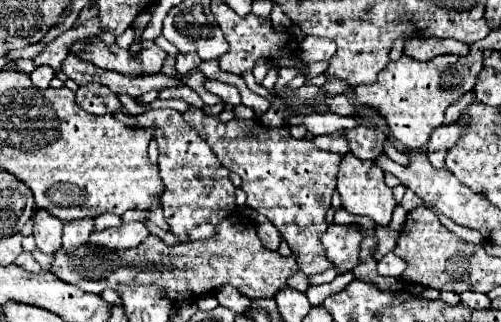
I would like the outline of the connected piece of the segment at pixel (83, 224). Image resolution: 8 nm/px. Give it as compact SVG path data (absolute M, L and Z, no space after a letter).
M89 217L65 223L63 225L63 247L65 247L65 251L73 251L75 247L87 243L87 239L93 231L95 231L93 219L89 219Z

